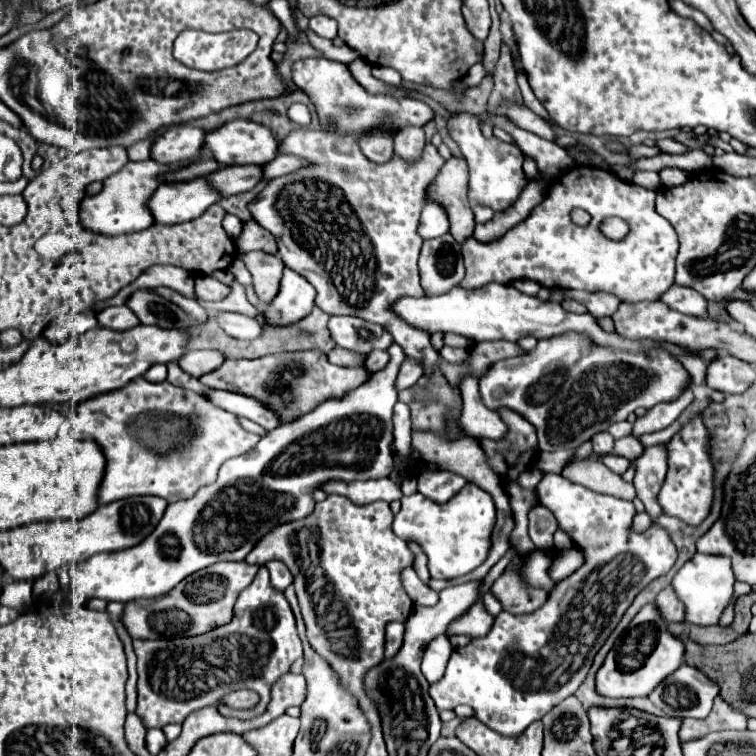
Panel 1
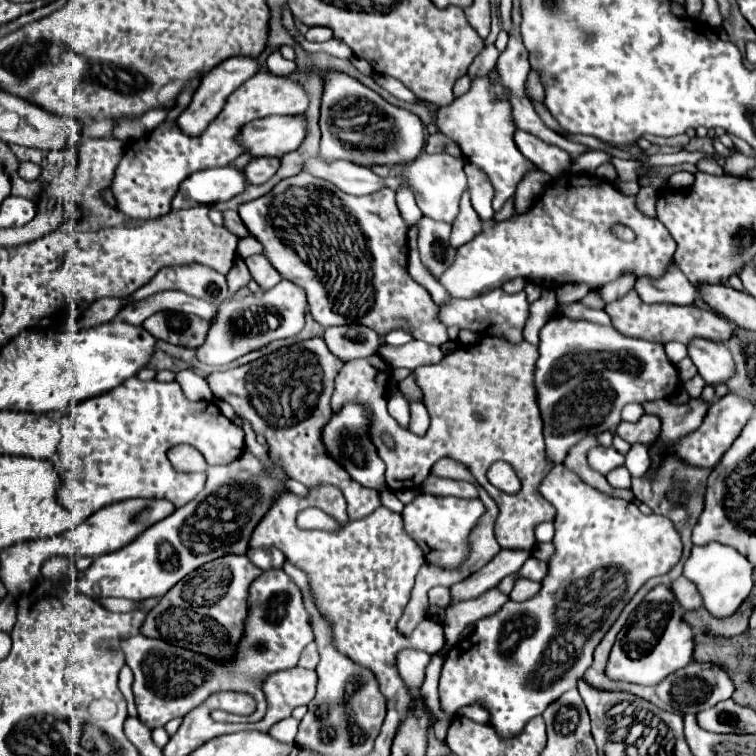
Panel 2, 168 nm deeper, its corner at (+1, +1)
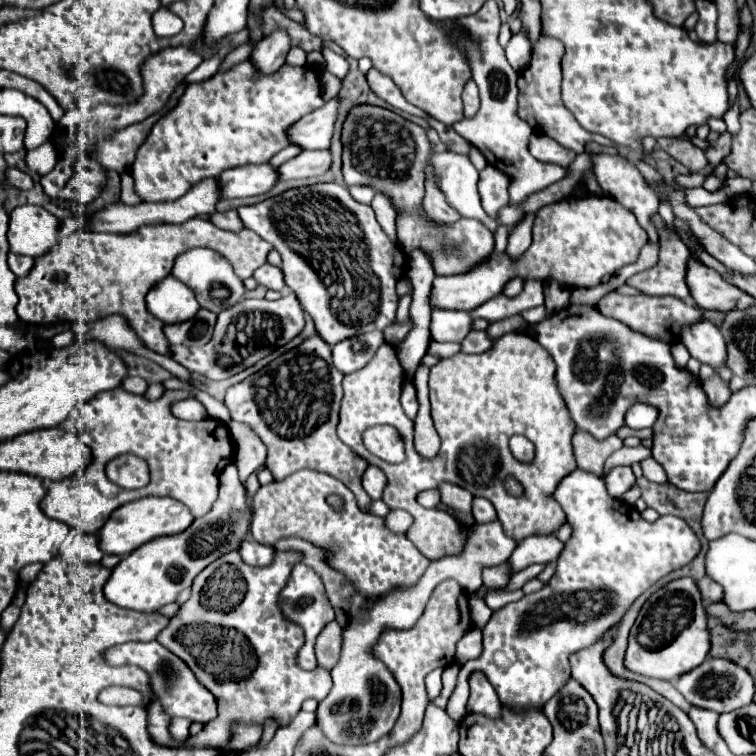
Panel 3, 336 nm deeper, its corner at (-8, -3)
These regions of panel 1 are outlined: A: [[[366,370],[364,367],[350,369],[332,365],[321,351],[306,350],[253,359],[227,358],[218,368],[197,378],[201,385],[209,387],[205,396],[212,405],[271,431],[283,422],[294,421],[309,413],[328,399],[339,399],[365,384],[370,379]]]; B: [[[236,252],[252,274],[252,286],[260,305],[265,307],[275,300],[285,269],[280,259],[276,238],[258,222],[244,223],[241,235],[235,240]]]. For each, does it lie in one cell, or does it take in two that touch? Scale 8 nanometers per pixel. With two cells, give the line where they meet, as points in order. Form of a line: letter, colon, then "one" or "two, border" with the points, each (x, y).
A: two, border (209, 388), (234, 390), (258, 397), (265, 401), (283, 421)
B: two, border (276, 254), (248, 251), (238, 255)

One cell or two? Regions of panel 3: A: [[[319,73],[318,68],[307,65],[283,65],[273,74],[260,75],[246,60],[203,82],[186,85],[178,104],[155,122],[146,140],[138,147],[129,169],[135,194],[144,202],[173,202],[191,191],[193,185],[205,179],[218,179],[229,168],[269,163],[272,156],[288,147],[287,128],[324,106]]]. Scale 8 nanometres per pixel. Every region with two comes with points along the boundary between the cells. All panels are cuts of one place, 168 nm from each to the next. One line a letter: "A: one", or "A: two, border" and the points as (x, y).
A: one

